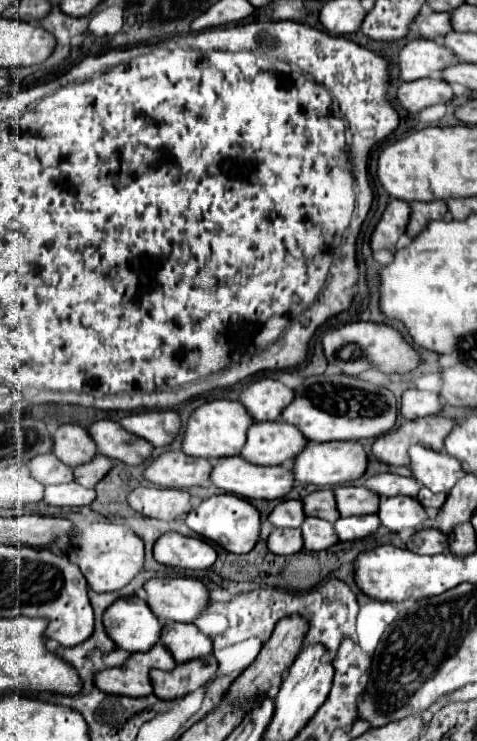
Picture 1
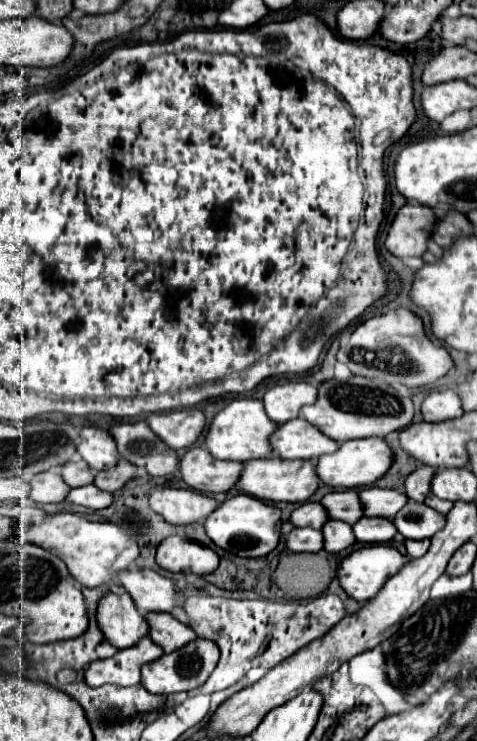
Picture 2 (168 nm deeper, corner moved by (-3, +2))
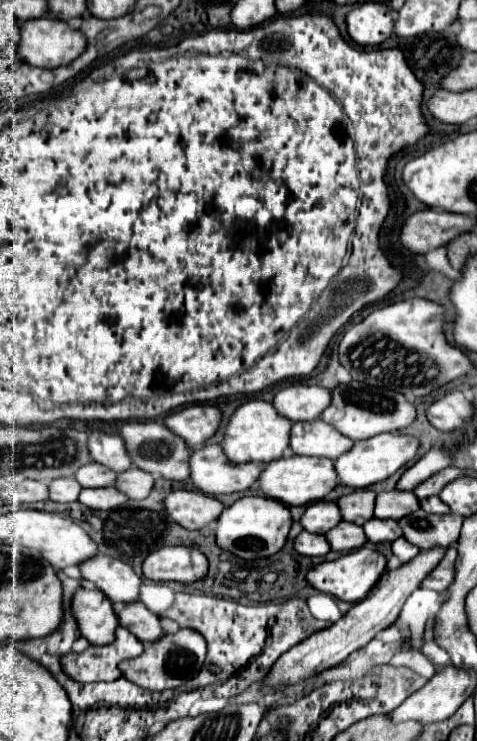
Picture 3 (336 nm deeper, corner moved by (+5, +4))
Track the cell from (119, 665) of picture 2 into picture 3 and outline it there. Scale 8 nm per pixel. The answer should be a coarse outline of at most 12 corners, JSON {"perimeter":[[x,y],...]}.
{"perimeter":[[126,628],[106,646],[62,656],[62,670],[86,682],[120,678],[118,664],[140,656],[142,642]]}

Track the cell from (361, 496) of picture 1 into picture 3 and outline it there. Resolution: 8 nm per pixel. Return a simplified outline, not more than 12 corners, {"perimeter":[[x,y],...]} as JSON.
{"perimeter":[[380,492],[376,518],[408,516],[420,502],[414,492]]}

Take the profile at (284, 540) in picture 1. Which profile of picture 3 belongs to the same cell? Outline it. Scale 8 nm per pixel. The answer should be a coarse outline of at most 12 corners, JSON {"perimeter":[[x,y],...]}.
{"perimeter":[[300,532],[294,540],[302,556],[326,556],[330,552],[324,534]]}

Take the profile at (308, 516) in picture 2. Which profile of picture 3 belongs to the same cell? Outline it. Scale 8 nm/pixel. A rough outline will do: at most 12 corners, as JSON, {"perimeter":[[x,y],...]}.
{"perimeter":[[326,500],[308,506],[304,530],[324,534],[342,522],[338,504]]}

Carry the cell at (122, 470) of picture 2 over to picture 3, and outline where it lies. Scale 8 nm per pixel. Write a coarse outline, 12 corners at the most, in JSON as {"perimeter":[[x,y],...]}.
{"perimeter":[[130,468],[118,474],[116,488],[128,498],[144,500],[154,476]]}

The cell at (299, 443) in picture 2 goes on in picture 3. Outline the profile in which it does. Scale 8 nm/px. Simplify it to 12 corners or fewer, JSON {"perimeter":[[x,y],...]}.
{"perimeter":[[324,420],[296,422],[290,448],[336,460],[352,440]]}

